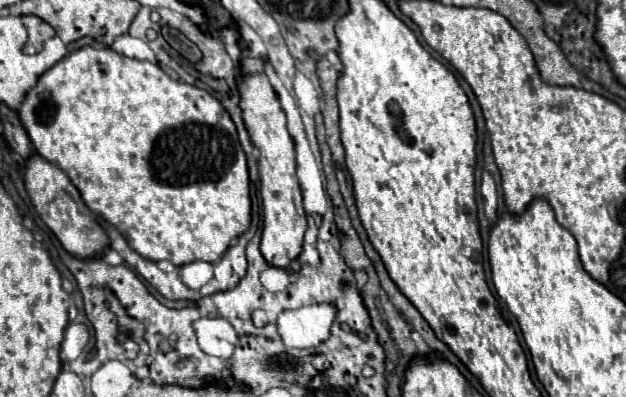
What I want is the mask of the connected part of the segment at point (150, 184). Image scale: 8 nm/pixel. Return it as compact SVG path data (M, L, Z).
M83 47L67 57L63 57L59 63L55 63L49 71L39 77L37 85L27 93L21 109L19 109L19 119L35 147L35 151L45 157L47 161L59 165L71 179L71 183L79 189L85 205L99 217L103 217L107 223L119 229L119 233L129 241L129 245L141 253L141 257L151 259L151 261L161 261L167 259L173 265L181 267L191 261L217 261L225 249L229 247L231 239L239 237L249 229L251 223L251 201L249 201L249 173L247 173L247 161L245 153L239 145L237 131L233 121L229 119L227 111L221 107L221 103L209 95L207 91L187 85L183 81L173 81L157 63L149 61L139 61L139 59L129 59L125 55L115 53L111 47Z

